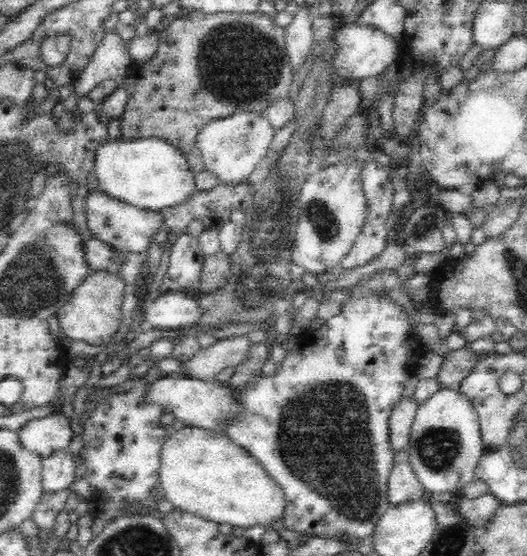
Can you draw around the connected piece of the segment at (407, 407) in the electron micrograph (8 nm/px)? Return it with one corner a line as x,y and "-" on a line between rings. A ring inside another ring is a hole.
403,398
390,412
387,424
387,443
389,443
389,451
397,456
407,446
407,436
409,436
416,405
410,398

